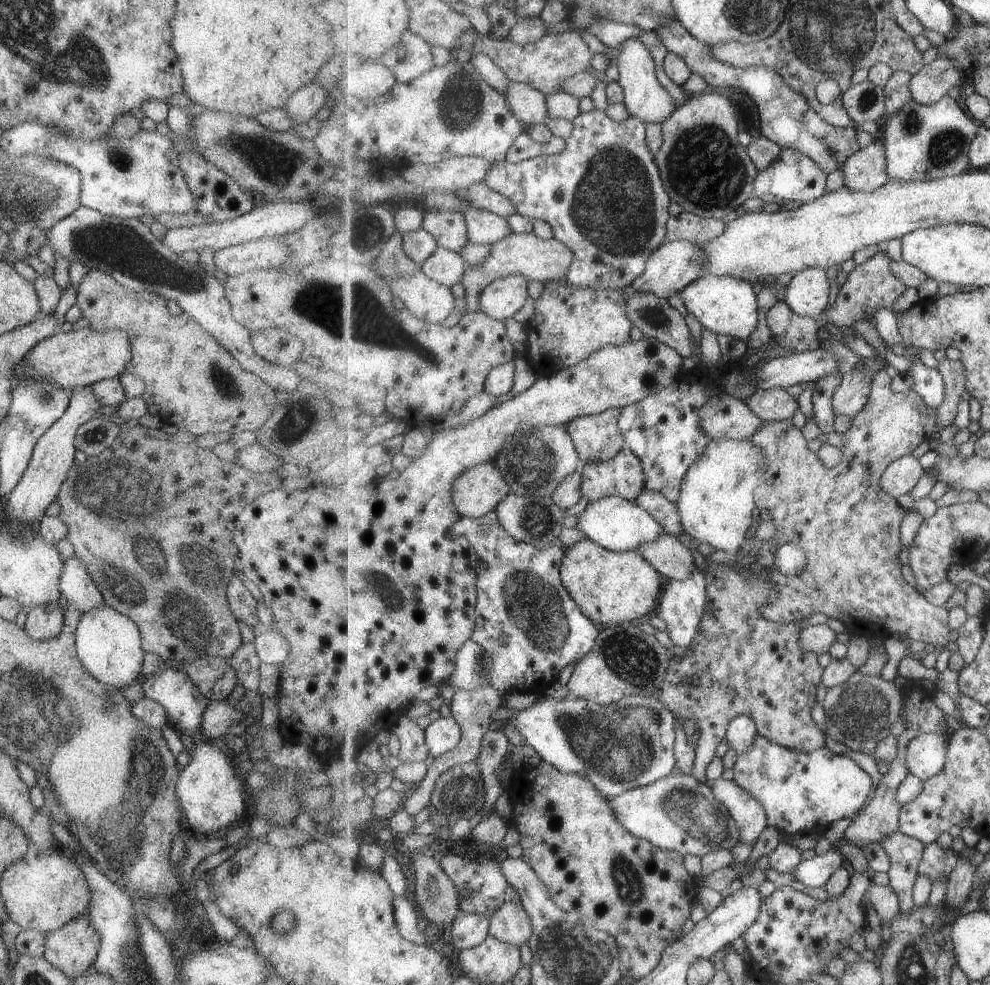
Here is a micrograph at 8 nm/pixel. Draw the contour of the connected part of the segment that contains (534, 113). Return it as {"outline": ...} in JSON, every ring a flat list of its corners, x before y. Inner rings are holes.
{"outline":[[512,81,505,98,517,120,522,120,525,126,541,124,550,118,546,94,529,84]]}

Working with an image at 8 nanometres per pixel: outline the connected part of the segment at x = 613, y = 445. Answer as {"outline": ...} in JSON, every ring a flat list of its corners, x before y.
{"outline":[[609,409,599,414,580,416,566,428,573,437,582,465,615,458,627,447,619,420,622,409]]}

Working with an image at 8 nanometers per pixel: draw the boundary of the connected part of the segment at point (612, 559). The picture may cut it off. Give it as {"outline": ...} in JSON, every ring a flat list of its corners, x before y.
{"outline":[[586,538,566,549,561,574,565,588,595,624,638,623,654,614,661,599,661,573,639,551,607,550]]}

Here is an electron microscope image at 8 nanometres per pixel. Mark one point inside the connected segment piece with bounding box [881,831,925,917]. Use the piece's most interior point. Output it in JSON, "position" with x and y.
{"position":[905,852]}

